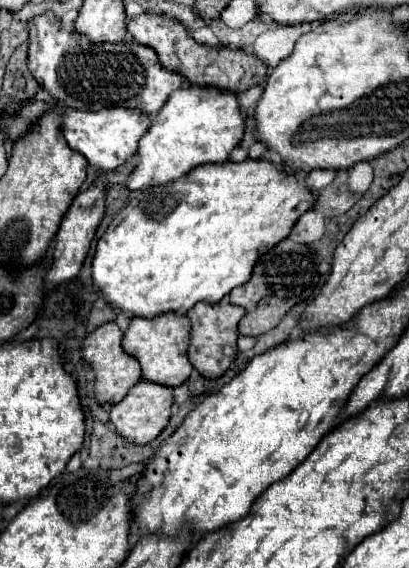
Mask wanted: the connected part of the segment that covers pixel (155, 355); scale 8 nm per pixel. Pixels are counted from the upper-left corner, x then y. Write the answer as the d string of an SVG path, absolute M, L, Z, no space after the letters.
M160 315L160 319L132 319L128 331L124 333L122 347L124 351L134 357L142 367L142 377L146 381L166 385L166 387L178 387L186 383L186 379L192 373L192 365L188 361L186 349L188 349L188 335L190 335L190 321L186 315Z

